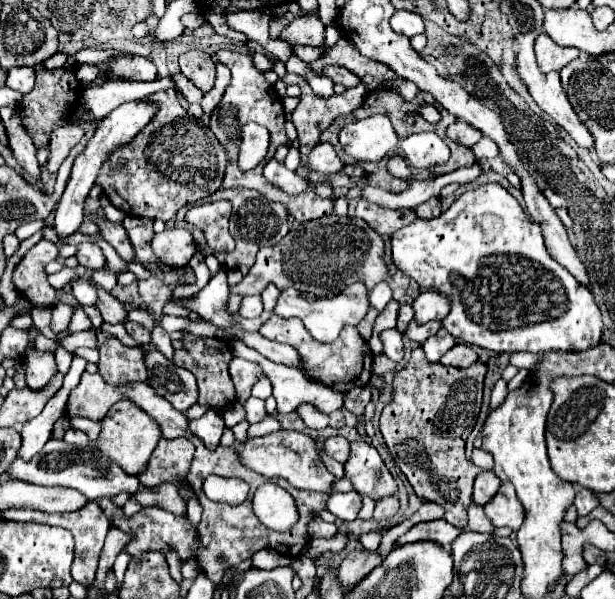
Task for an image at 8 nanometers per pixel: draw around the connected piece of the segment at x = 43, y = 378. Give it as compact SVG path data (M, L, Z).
M32 338L32 344L28 346L28 352L24 354L28 364L26 382L28 382L28 388L38 390L44 384L48 384L48 380L56 374L56 362L54 362L54 354L36 352L32 346L34 346L34 338Z

